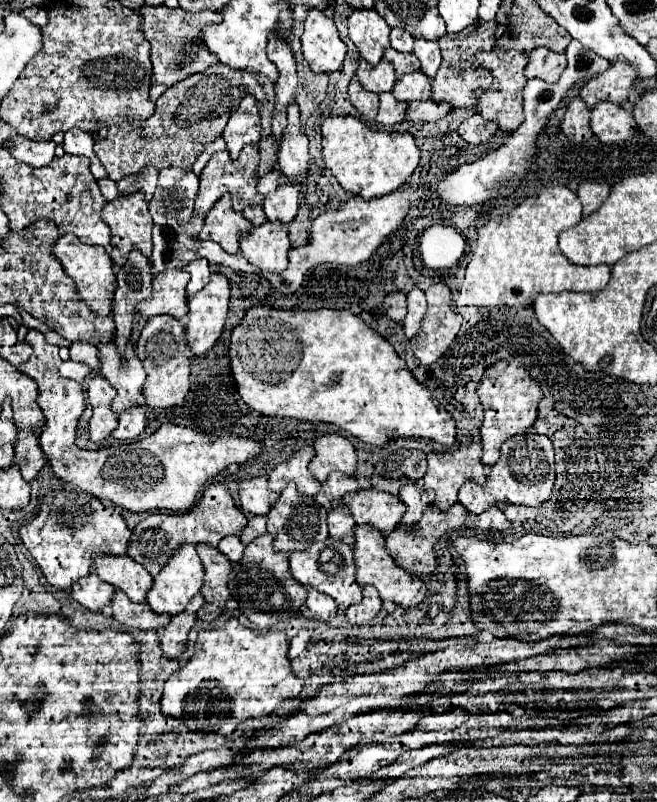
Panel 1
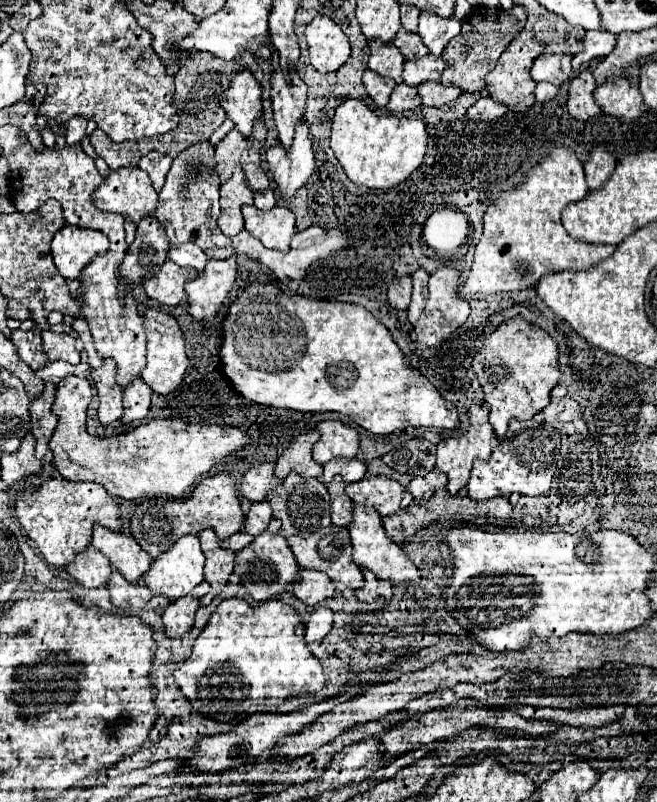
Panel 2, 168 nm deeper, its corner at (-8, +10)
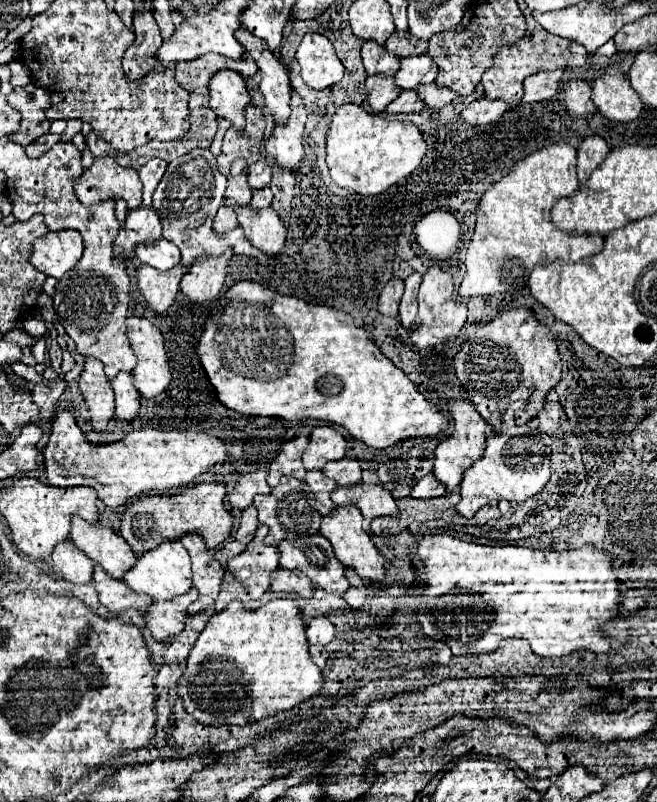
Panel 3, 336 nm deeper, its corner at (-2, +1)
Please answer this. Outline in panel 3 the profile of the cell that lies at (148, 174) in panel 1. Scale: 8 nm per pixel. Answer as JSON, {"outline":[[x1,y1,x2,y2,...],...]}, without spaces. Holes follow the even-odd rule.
{"outline":[[150,159,150,161,138,171,138,175,140,175,142,183,144,183,144,199,142,199,142,205,144,205,144,207,150,207,150,203,152,203,152,193,154,193,156,185,160,183,164,171,166,171,166,161,162,161,162,159]]}

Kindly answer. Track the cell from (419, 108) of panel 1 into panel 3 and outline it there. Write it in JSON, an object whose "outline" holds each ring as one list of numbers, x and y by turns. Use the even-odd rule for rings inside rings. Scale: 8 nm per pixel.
{"outline":[[430,83,430,85,420,85,416,89,418,97,424,101,424,105,428,109,442,109,446,107,450,101,454,101,458,95,452,91,452,89,446,89,446,87,438,87,436,83]]}

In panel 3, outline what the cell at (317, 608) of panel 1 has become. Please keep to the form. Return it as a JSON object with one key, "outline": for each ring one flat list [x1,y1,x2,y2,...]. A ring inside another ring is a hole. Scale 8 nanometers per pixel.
{"outline":[[278,569,271,575,271,591,282,593,296,593,300,597,310,599,314,595,314,585,312,581,298,573,298,571,288,571,288,569]]}

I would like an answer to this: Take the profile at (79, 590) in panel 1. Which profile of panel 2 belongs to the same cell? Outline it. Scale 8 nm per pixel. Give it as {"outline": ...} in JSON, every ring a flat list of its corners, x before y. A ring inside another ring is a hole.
{"outline":[[88,544,82,554,76,554,76,558,66,566,66,570,86,588,100,588,108,584,108,578,112,574,110,562,102,554,98,554,92,544]]}

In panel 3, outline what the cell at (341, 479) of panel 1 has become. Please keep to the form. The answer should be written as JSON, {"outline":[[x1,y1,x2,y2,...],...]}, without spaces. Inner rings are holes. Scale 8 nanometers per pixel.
{"outline":[[354,459,330,461,322,471,326,477,334,479,338,483,338,487,356,485,356,483,360,483,360,475,362,475,362,469,360,469,358,461,354,461]]}

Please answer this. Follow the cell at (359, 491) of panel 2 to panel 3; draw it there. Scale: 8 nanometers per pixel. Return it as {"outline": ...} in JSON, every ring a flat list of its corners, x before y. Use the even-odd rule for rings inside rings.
{"outline":[[352,485,352,487,338,487,332,493,332,501,336,507,344,505,356,505,364,519,376,519,376,517,396,517,398,505,390,491,386,491,382,485]]}

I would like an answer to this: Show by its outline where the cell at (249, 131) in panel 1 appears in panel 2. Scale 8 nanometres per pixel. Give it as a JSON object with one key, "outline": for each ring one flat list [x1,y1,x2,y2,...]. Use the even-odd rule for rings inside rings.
{"outline":[[240,70,230,82,230,88,224,92,220,106,234,120,236,128,248,136,252,132,252,124,262,116,262,100,260,86,250,70]]}

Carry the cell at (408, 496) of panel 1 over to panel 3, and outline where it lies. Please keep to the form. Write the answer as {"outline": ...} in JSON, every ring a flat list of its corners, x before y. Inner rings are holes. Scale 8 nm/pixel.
{"outline":[[428,473,426,477,422,477,414,487,412,487,412,493,410,493,414,499,430,499,430,497,442,497,446,495,446,489,444,485,432,475]]}

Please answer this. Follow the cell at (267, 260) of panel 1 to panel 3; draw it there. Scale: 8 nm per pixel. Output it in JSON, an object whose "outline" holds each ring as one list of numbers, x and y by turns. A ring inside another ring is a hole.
{"outline":[[238,207,238,223,244,229,246,239,266,255,276,255,286,243,286,227,278,213,268,207,264,211,252,211,250,207]]}

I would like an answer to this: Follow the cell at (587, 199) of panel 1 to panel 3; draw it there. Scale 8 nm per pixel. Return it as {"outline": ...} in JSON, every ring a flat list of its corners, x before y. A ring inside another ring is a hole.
{"outline":[[586,137,578,147,578,181,586,185,592,171,606,159,610,153,606,141,602,137]]}

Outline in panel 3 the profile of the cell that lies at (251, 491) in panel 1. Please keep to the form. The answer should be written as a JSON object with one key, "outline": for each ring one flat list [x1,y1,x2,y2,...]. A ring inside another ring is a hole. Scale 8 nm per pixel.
{"outline":[[258,469,252,473,246,473,240,477,240,481,236,483,234,491,228,495,228,501,232,503,232,507,236,509,246,509,252,505,252,499,258,493,268,493,270,487,266,483,267,469]]}

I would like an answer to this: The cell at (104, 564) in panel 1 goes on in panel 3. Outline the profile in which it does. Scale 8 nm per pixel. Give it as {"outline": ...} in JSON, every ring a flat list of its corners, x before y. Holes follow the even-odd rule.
{"outline":[[74,517,70,539,114,579,122,579,124,573,136,563,134,551,110,527,90,525,84,519]]}

